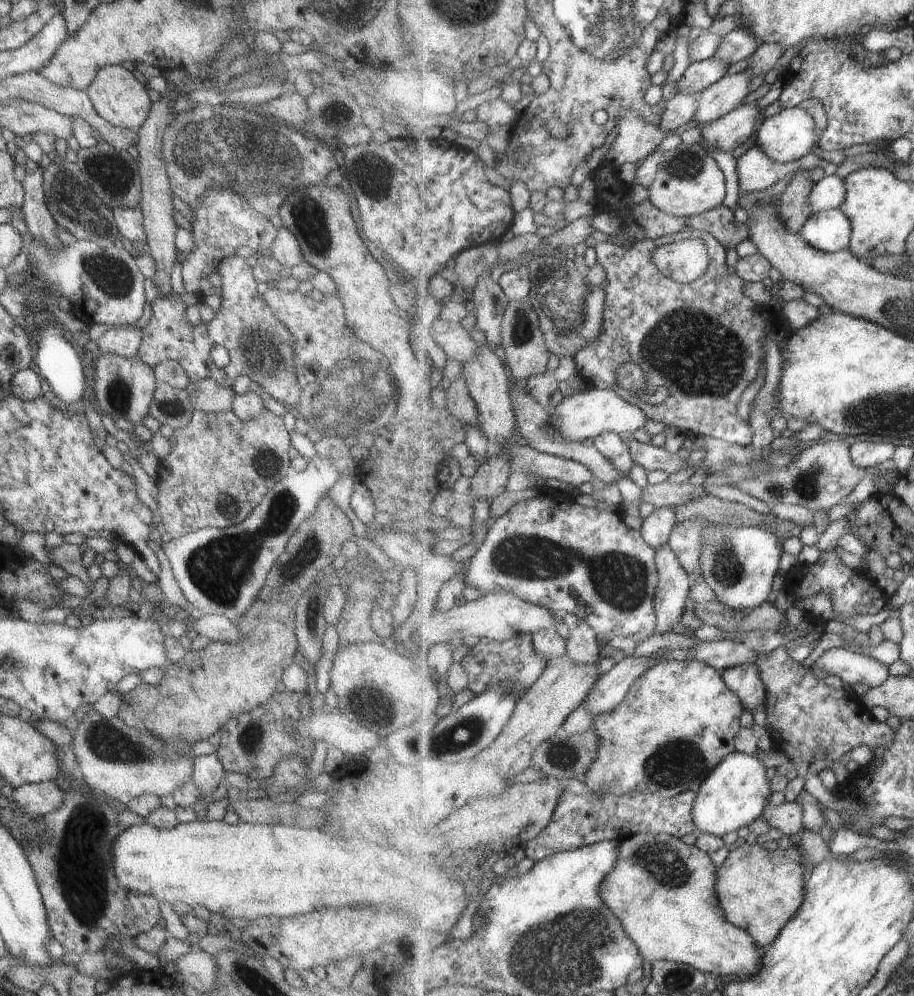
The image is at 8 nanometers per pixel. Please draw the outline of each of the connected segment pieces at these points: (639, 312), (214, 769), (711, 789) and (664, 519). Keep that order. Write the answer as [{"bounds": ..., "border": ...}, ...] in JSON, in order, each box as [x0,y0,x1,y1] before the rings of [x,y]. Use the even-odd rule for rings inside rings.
[{"bounds":[574,232,772,446],"border":[[[705,232],[701,238],[707,243],[709,256],[711,256],[711,266],[709,266],[707,272],[705,272],[703,276],[700,276],[697,280],[690,283],[677,282],[675,279],[663,275],[662,271],[657,268],[652,254],[656,248],[661,247],[661,242],[659,242],[659,240],[645,239],[643,242],[635,241],[630,247],[616,245],[611,242],[597,243],[595,247],[598,254],[598,262],[605,270],[608,279],[607,285],[605,286],[606,302],[604,304],[604,323],[598,340],[589,343],[585,348],[579,350],[574,356],[574,361],[576,362],[577,368],[580,370],[579,379],[581,382],[585,382],[588,386],[597,387],[598,389],[618,390],[619,394],[621,394],[625,400],[640,406],[646,412],[649,419],[663,422],[667,426],[675,426],[675,428],[683,433],[683,436],[686,436],[686,434],[695,437],[703,435],[723,439],[730,443],[739,443],[750,446],[749,444],[753,442],[753,430],[751,430],[751,424],[743,422],[743,420],[737,416],[737,406],[739,406],[739,400],[741,400],[741,396],[743,396],[743,390],[747,390],[747,388],[751,386],[751,382],[755,380],[755,376],[757,376],[757,368],[759,368],[759,362],[761,362],[761,358],[764,358],[765,356],[763,344],[760,344],[759,340],[761,340],[761,332],[763,332],[763,328],[772,322],[772,311],[769,306],[749,300],[749,298],[743,294],[743,283],[745,281],[737,275],[736,272],[733,276],[727,274],[726,246],[714,234],[708,232]],[[629,361],[635,365],[637,364],[641,366],[641,368],[645,370],[645,374],[647,374],[649,368],[651,368],[651,382],[663,382],[662,386],[667,387],[670,390],[670,395],[664,403],[661,403],[660,405],[650,405],[645,401],[641,401],[636,395],[636,392],[628,391],[623,387],[618,389],[619,381],[617,378],[617,370],[621,365],[625,365],[626,362]]]},{"bounds":[190,753,224,801],"border":[[[214,753],[199,755],[193,759],[190,779],[200,792],[199,801],[213,792],[224,774],[224,768]]]},{"bounds":[694,751,772,837],"border":[[[735,751],[728,754],[710,772],[710,776],[702,782],[698,797],[694,802],[694,823],[698,832],[724,837],[743,826],[750,828],[767,804],[767,796],[772,793],[771,780],[767,778],[767,770],[755,755]]]},{"bounds":[640,507,678,550],"border":[[[657,507],[647,518],[643,519],[640,530],[650,545],[657,550],[668,545],[677,523],[678,514],[675,507]]]}]

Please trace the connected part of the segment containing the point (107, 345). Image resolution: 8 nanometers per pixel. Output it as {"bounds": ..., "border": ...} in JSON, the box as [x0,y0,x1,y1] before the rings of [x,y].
{"bounds":[96,328,140,361],"border":[[[134,328],[107,330],[96,341],[100,353],[111,353],[120,357],[137,361],[137,351],[140,345],[140,330]]]}

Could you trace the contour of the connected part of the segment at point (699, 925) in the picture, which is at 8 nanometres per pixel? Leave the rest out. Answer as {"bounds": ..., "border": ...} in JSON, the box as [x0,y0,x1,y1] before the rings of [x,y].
{"bounds":[602,833,764,979],"border":[[[637,833],[621,838],[619,842],[621,858],[610,876],[603,881],[602,899],[622,920],[623,928],[638,946],[645,962],[675,961],[717,979],[746,979],[758,973],[764,950],[758,948],[749,932],[735,926],[726,917],[718,899],[718,869],[707,851],[665,833]]]}

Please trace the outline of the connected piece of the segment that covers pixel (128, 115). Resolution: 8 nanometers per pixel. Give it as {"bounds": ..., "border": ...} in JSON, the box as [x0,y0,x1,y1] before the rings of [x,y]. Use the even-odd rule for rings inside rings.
{"bounds":[84,65,152,131],"border":[[[109,65],[99,68],[84,91],[99,118],[109,122],[111,126],[132,131],[137,130],[143,124],[152,104],[147,93],[145,93],[145,87],[122,65]]]}

